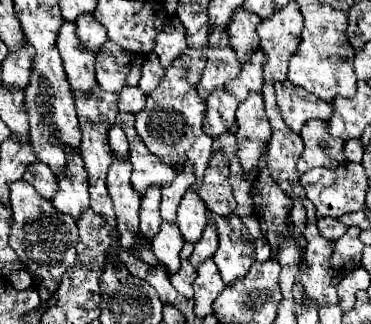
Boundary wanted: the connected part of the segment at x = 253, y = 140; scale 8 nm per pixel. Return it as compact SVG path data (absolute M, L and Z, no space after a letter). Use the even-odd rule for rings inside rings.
M254 93L246 101L238 105L236 111L236 139L238 139L238 149L240 149L240 163L244 169L244 177L248 183L256 179L254 167L266 153L266 147L270 143L270 125L268 119L264 117L264 103L262 103L262 93Z

